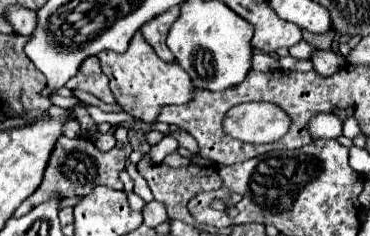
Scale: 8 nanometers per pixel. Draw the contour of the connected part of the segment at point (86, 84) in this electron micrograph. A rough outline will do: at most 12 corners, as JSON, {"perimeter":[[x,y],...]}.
{"perimeter":[[96,55],[86,57],[66,87],[116,105]]}

